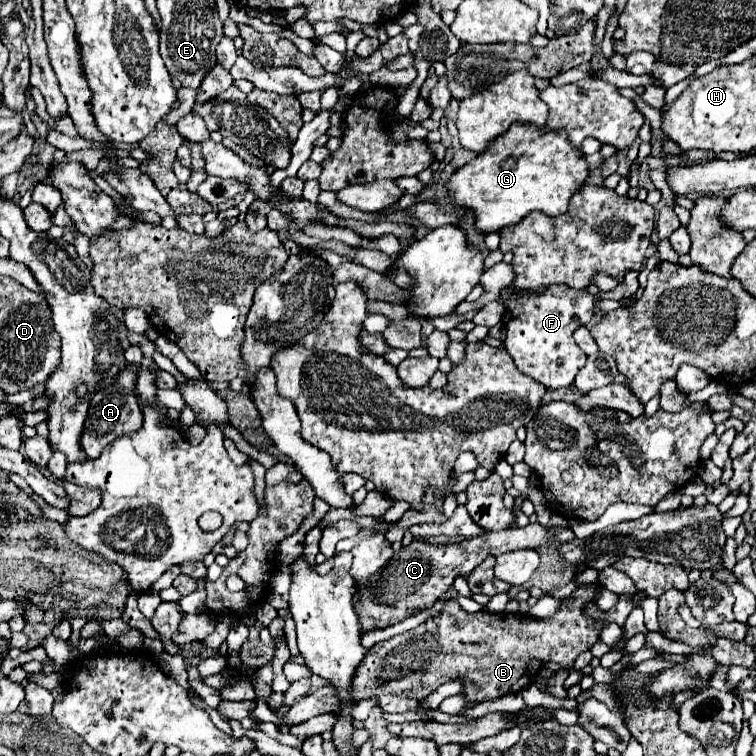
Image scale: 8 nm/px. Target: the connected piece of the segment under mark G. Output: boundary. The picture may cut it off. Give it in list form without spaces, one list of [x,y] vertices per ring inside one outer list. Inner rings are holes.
[[[516,123],[506,135],[500,135],[494,143],[490,143],[490,151],[486,151],[486,155],[478,155],[474,161],[464,165],[450,177],[448,193],[456,205],[462,205],[476,213],[476,229],[480,233],[492,233],[500,231],[506,225],[520,223],[532,211],[542,211],[550,217],[562,215],[568,207],[570,197],[586,183],[588,175],[590,167],[584,159],[584,153],[568,141],[566,133],[552,131],[548,127],[530,127]]]

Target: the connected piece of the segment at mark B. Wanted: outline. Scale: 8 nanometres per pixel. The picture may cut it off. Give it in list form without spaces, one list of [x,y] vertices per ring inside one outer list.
[[[596,585],[576,589],[570,597],[562,599],[560,609],[552,617],[544,617],[544,619],[534,619],[534,617],[520,619],[514,613],[508,613],[508,615],[488,613],[488,611],[466,613],[456,599],[450,599],[438,615],[430,617],[428,621],[424,621],[416,629],[394,635],[386,641],[376,643],[372,649],[368,649],[362,663],[358,665],[358,669],[354,673],[350,699],[352,699],[352,703],[360,703],[364,699],[372,699],[372,697],[378,699],[386,693],[392,693],[392,695],[402,695],[402,697],[406,695],[406,697],[414,697],[414,699],[422,701],[436,687],[440,687],[446,681],[454,681],[454,679],[464,681],[462,695],[466,697],[466,703],[482,703],[488,699],[498,699],[508,693],[518,693],[524,687],[532,685],[534,675],[540,671],[542,663],[552,661],[552,663],[560,663],[564,667],[574,665],[576,657],[582,651],[588,651],[598,641],[598,635],[600,635],[600,629],[604,627],[604,623],[594,623],[594,619],[584,619],[584,615],[582,615],[582,603],[594,601],[594,595],[598,591],[600,591],[600,587],[596,587]]]

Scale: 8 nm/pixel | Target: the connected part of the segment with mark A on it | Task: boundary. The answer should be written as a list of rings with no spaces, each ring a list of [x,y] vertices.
[[[136,363],[132,365],[132,369],[124,369],[118,375],[118,379],[114,381],[114,387],[108,387],[106,391],[98,391],[98,395],[92,397],[88,417],[84,421],[82,437],[80,437],[80,445],[86,453],[86,459],[98,459],[102,449],[106,445],[110,445],[114,439],[118,439],[122,435],[128,435],[128,433],[134,433],[142,427],[142,411],[138,409],[136,397],[134,397],[136,369],[138,369]]]

